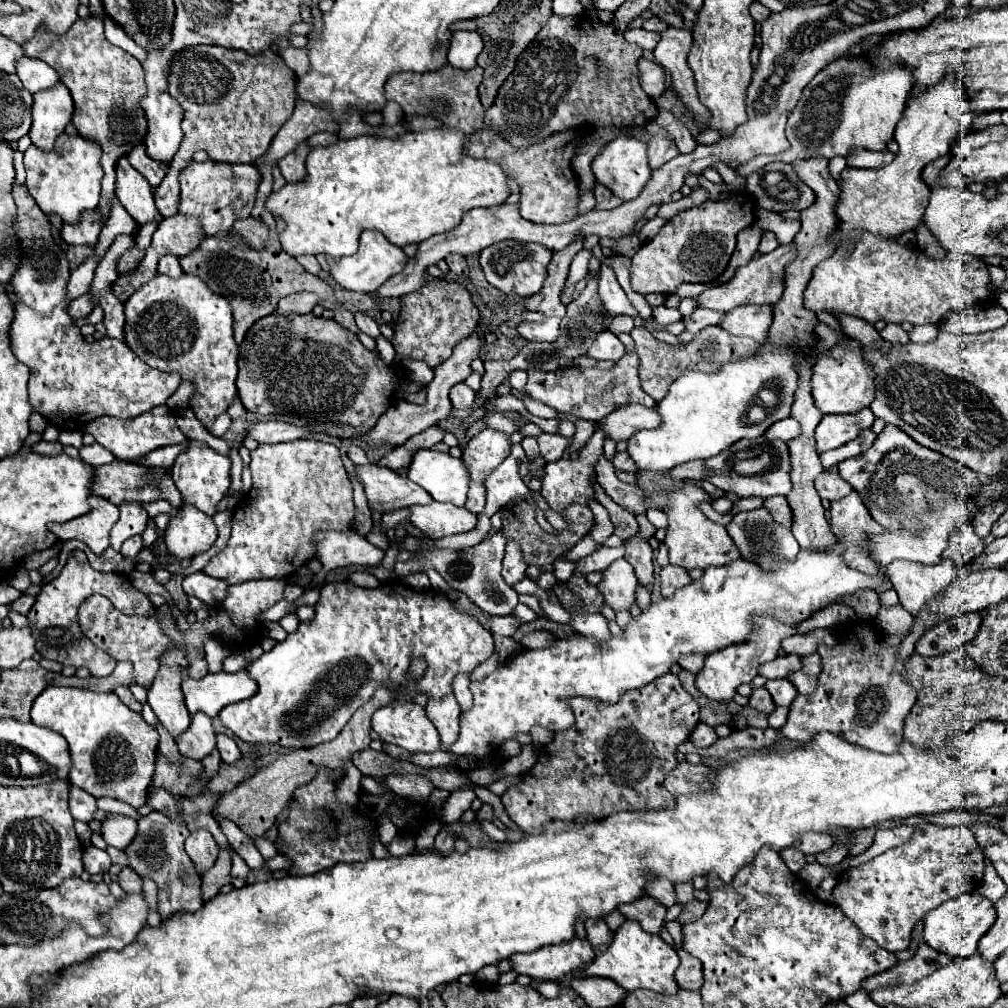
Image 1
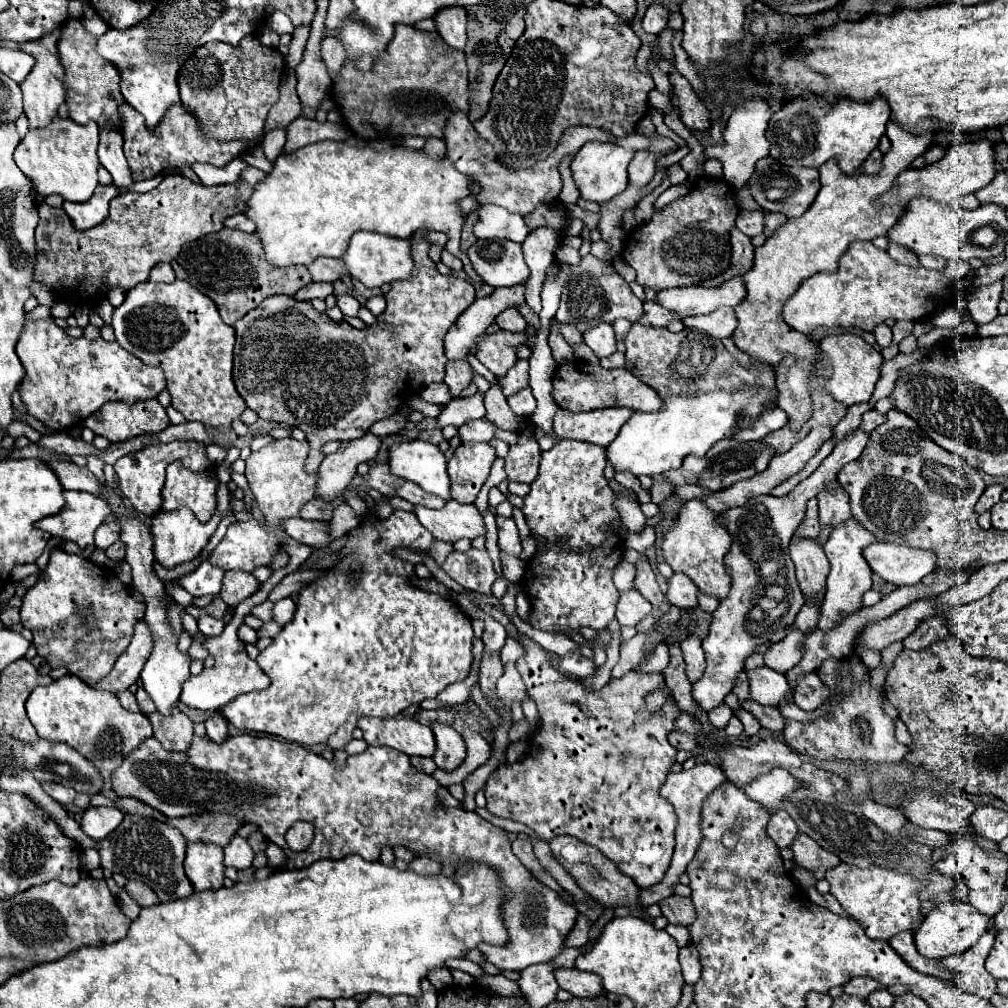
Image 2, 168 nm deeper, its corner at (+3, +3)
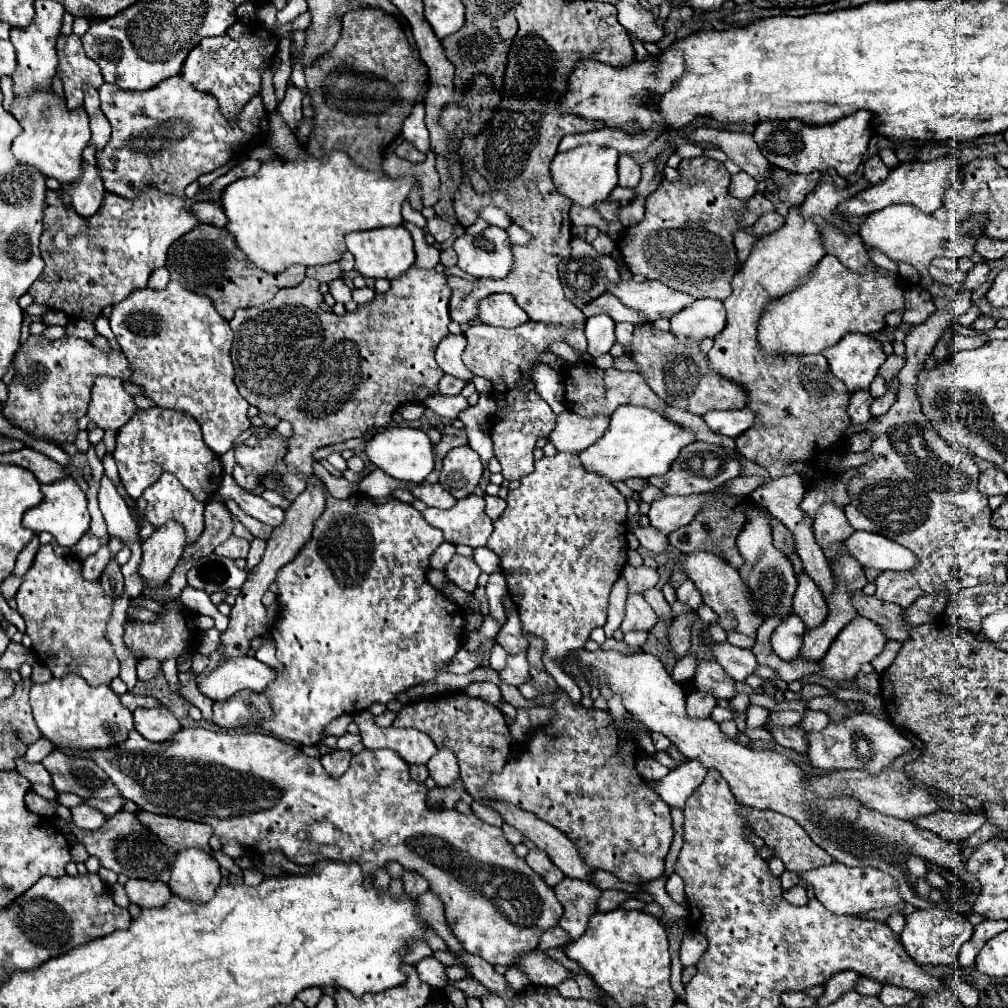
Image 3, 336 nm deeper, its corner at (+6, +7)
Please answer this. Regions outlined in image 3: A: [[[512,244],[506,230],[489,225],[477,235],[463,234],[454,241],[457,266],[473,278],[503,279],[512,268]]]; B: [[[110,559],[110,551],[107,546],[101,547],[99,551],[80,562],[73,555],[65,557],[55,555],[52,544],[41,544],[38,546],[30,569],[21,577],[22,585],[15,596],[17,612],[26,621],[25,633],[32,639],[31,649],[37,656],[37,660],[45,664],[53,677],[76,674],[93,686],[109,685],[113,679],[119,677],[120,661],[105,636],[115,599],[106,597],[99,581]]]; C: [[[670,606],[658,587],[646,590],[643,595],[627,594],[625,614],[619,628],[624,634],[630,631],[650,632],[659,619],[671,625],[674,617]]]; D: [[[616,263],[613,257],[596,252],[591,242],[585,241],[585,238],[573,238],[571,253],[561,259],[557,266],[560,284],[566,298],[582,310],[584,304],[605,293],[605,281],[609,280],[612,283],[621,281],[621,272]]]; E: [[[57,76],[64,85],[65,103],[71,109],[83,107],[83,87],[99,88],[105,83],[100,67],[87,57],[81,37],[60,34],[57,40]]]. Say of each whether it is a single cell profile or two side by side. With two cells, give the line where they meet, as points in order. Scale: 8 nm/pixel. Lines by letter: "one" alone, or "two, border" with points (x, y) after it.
A: one
B: two, border (81, 562), (80, 574), (86, 580), (98, 580)
C: two, border (643, 595), (643, 598), (659, 618)
D: one
E: one

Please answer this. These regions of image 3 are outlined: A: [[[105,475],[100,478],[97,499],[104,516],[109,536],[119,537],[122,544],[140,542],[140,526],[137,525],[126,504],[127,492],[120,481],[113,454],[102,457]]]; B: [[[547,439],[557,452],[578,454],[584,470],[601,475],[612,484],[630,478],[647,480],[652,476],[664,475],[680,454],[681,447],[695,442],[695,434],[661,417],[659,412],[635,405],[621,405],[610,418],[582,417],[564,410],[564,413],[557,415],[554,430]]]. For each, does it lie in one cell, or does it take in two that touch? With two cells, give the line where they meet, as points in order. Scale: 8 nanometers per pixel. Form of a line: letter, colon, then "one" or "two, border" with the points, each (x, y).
A: two, border (105, 475), (114, 483), (116, 489), (126, 499)
B: two, border (609, 418), (608, 424), (601, 435), (578, 454)

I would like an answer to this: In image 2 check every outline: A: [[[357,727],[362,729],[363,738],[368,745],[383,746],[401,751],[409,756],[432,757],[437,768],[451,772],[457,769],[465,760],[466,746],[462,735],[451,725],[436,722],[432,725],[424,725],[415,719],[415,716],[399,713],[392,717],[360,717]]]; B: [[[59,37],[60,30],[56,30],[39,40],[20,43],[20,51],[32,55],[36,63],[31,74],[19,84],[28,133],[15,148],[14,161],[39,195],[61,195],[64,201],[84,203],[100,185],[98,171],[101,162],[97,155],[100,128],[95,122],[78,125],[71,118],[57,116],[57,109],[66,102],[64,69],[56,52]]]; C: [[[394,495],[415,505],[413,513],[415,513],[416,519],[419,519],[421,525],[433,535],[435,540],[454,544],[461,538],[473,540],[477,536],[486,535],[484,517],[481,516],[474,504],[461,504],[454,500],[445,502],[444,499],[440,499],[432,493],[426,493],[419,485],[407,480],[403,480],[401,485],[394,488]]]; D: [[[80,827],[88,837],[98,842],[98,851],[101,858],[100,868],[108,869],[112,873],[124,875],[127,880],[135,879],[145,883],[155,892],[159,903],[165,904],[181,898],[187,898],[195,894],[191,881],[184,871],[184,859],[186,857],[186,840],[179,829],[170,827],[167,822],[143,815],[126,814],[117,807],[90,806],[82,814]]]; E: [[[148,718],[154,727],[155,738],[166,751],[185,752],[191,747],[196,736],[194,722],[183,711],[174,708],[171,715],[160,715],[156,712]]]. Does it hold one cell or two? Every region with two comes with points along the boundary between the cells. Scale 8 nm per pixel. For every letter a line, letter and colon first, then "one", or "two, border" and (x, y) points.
A: two, border (430, 726), (435, 745), (432, 756)
B: two, border (56, 116), (49, 124), (38, 129), (28, 130)
C: two, border (446, 503), (439, 508), (431, 508), (422, 504), (415, 505)
D: two, border (125, 813), (120, 823), (104, 838), (97, 841)
E: one

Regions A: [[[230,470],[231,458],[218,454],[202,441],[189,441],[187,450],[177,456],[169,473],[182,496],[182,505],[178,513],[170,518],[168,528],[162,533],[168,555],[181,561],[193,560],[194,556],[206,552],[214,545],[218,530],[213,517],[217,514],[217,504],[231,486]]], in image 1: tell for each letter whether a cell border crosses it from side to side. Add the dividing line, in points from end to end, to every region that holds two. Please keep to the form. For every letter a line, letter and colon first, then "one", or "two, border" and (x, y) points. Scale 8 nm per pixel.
A: two, border (182, 504), (194, 505), (203, 513), (212, 517)

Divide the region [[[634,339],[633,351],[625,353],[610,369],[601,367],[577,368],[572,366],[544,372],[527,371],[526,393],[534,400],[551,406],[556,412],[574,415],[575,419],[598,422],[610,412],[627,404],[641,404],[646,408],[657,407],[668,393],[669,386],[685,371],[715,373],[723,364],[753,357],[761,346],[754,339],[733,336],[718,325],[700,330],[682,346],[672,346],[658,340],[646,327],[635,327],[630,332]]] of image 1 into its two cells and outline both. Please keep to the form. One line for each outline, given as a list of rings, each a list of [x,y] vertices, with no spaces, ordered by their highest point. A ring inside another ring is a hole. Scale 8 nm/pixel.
[[[718,325],[700,330],[698,334],[694,335],[694,338],[682,346],[672,346],[658,340],[646,327],[635,327],[630,332],[630,336],[635,343],[633,352],[636,352],[639,358],[638,374],[642,390],[649,394],[651,398],[654,398],[656,403],[661,402],[666,397],[670,384],[677,381],[677,378],[680,378],[683,372],[715,373],[723,364],[753,357],[755,353],[758,353],[761,346],[752,338],[728,334]]]
[[[636,352],[625,353],[610,369],[601,367],[577,368],[572,366],[544,372],[527,371],[526,393],[534,400],[551,406],[556,412],[574,415],[575,419],[598,422],[610,412],[627,404],[641,404],[646,408],[657,407],[654,398],[642,390],[638,374],[639,358]]]

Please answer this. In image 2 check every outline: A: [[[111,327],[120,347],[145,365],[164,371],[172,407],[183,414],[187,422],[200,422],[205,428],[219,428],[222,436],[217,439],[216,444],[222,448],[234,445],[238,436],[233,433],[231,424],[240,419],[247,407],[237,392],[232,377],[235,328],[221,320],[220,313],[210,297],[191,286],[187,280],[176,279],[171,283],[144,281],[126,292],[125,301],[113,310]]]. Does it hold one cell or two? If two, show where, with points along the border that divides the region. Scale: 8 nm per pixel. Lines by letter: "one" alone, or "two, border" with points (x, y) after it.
A: one

